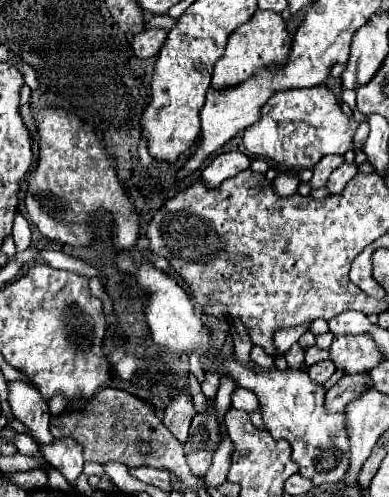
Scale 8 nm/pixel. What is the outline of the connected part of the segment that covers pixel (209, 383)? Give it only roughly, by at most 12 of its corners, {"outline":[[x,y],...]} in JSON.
{"outline":[[213,374],[205,376],[201,384],[203,394],[209,400],[217,396],[219,378]]}

